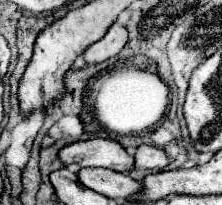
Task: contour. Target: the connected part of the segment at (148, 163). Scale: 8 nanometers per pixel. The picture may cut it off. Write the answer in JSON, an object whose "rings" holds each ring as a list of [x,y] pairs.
{"rings":[[[141,145],[135,151],[135,167],[137,169],[151,169],[151,171],[161,171],[169,165],[169,157],[165,155],[163,149],[151,147],[151,145]]]}

